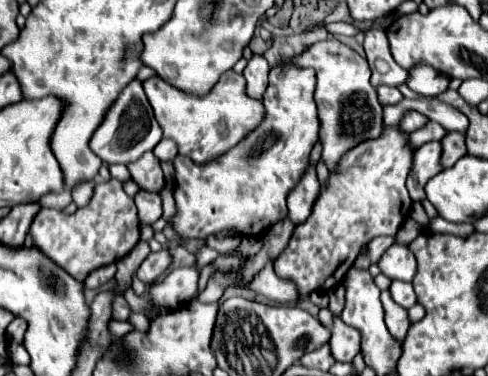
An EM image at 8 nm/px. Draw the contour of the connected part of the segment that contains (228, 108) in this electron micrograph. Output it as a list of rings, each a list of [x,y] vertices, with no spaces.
[[[230,69],[230,73],[222,73],[218,85],[214,85],[206,97],[190,97],[190,93],[182,93],[182,89],[166,85],[160,77],[144,81],[144,91],[164,137],[176,141],[178,153],[194,159],[196,163],[210,163],[226,153],[226,149],[238,145],[238,141],[242,141],[246,133],[254,131],[262,123],[262,117],[266,117],[262,101],[254,101],[254,97],[246,93],[244,81],[246,79],[242,75]]]

